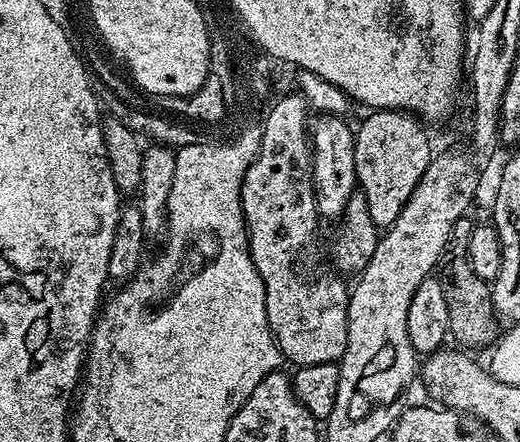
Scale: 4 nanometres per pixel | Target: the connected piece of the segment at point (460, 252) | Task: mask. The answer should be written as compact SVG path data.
M464 216L454 225L453 244L447 248L445 260L441 262L440 280L444 287L444 299L448 302L450 337L458 340L459 346L475 351L474 349L480 348L481 345L493 346L500 333L500 322L498 314L494 312L491 282L480 279L480 275L476 275L472 263L466 258L466 244L475 226L475 222L470 220L469 216Z

